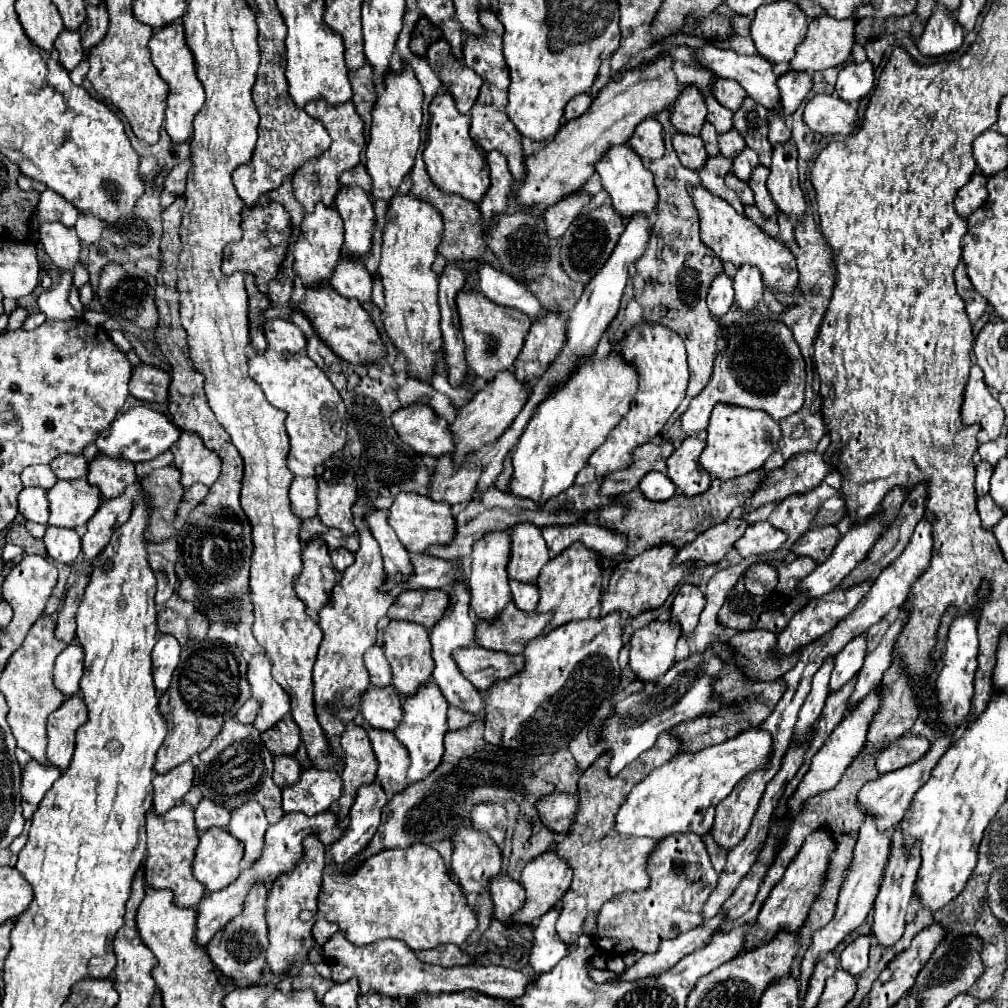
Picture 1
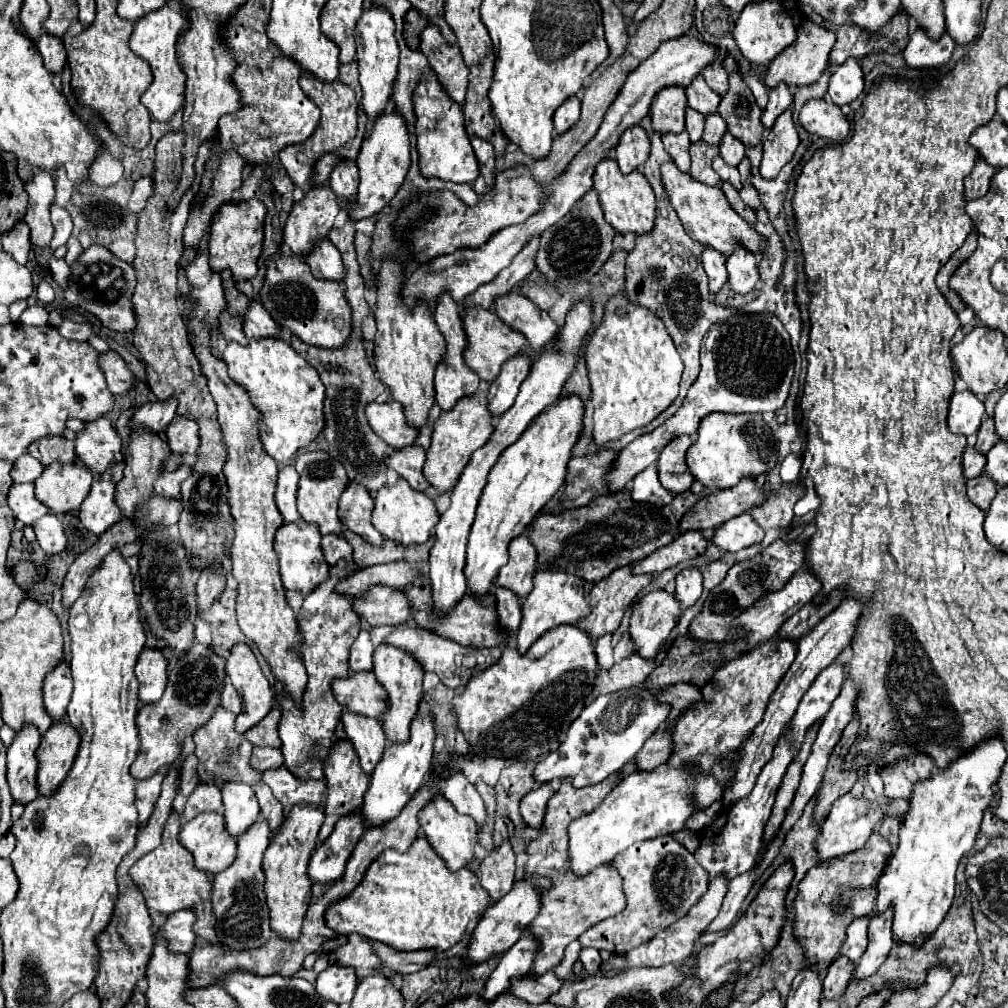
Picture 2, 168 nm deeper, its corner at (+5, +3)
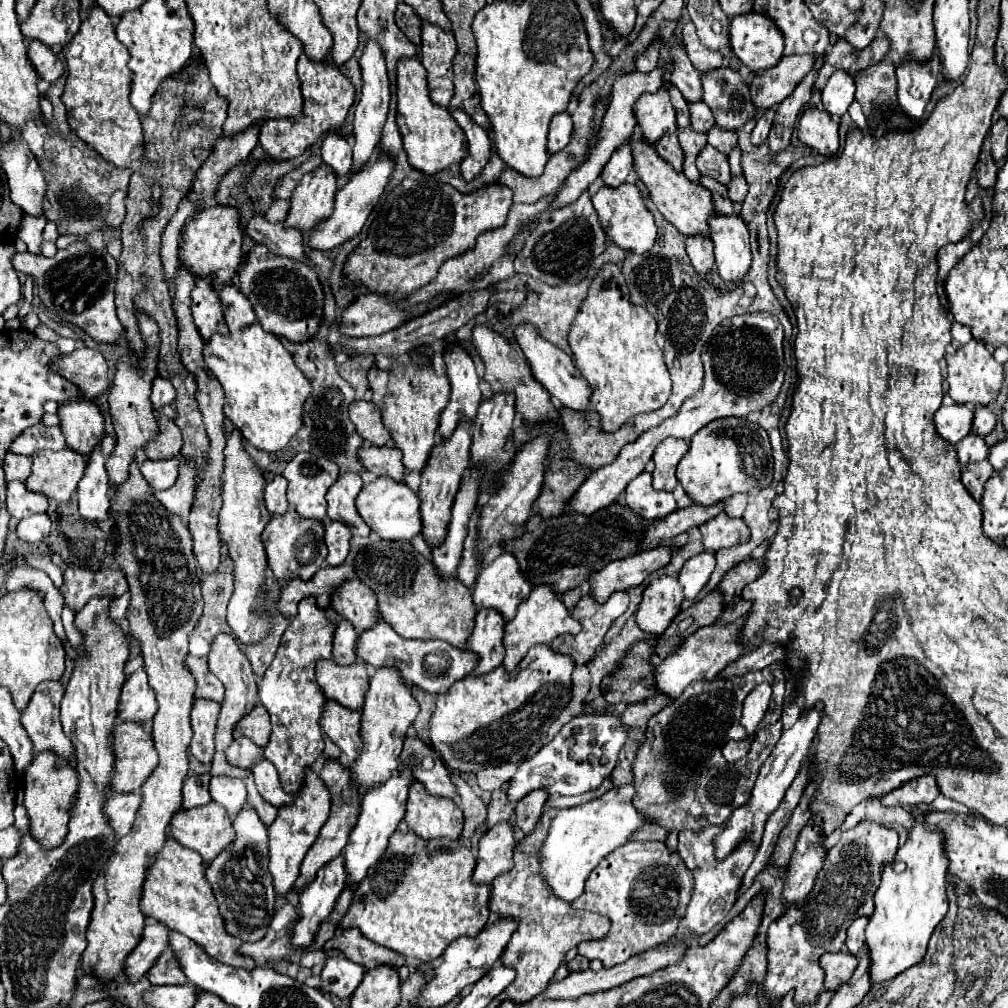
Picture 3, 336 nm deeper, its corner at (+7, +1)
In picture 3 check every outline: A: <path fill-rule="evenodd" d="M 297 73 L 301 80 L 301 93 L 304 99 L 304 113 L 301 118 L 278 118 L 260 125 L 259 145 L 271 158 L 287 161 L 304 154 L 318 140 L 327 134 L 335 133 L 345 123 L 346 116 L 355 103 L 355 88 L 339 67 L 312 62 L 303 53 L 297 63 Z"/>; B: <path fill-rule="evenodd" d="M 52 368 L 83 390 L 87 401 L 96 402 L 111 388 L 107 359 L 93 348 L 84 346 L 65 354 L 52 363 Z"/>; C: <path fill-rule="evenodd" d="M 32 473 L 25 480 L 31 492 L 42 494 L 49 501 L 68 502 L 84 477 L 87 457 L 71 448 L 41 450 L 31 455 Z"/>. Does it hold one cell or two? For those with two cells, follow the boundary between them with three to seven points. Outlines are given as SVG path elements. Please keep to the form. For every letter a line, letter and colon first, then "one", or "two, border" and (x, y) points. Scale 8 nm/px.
A: one
B: one
C: one

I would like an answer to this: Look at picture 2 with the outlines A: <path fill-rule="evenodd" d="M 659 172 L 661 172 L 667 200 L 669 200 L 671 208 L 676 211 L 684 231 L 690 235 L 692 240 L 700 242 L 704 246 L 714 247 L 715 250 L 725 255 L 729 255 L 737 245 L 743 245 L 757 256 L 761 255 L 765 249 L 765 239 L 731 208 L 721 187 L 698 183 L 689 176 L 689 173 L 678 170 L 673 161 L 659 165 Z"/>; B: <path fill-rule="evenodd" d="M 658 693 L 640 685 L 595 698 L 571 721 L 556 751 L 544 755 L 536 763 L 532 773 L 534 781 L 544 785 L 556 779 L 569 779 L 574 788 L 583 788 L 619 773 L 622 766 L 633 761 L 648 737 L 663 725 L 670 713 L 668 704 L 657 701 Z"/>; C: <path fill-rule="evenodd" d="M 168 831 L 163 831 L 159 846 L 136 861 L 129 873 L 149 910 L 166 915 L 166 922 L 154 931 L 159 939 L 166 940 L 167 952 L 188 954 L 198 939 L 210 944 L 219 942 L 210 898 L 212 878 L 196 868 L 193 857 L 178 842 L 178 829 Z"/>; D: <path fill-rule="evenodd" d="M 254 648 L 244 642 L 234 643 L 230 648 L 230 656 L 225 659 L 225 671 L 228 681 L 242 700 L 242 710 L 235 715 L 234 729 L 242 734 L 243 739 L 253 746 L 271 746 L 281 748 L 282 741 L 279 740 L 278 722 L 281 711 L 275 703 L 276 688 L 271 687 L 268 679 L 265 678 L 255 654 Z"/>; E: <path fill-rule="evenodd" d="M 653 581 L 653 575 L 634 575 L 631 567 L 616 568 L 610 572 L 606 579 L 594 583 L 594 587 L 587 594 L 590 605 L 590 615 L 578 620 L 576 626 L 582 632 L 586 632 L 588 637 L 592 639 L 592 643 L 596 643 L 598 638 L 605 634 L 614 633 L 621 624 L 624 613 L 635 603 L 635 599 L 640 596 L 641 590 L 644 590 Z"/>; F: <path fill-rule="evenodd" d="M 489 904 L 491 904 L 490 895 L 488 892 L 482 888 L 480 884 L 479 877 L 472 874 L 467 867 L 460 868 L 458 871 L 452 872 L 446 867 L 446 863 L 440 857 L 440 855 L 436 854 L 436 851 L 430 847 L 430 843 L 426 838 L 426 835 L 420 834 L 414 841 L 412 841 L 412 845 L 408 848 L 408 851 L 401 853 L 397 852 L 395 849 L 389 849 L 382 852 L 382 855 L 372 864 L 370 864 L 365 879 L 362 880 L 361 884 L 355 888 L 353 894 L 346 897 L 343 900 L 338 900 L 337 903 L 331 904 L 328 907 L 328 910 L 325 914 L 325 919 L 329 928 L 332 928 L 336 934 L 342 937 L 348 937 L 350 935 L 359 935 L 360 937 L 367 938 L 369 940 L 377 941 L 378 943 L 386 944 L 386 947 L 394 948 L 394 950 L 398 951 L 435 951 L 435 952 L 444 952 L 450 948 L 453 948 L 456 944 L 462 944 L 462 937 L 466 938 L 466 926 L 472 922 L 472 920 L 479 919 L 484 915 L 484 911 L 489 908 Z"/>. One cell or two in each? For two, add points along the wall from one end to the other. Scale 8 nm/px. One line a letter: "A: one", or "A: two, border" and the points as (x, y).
A: one
B: one
C: two, border (166, 915), (177, 909), (186, 908), (190, 910), (194, 916), (191, 929), (198, 938)
D: two, border (276, 704), (259, 720), (242, 734)
E: one
F: one

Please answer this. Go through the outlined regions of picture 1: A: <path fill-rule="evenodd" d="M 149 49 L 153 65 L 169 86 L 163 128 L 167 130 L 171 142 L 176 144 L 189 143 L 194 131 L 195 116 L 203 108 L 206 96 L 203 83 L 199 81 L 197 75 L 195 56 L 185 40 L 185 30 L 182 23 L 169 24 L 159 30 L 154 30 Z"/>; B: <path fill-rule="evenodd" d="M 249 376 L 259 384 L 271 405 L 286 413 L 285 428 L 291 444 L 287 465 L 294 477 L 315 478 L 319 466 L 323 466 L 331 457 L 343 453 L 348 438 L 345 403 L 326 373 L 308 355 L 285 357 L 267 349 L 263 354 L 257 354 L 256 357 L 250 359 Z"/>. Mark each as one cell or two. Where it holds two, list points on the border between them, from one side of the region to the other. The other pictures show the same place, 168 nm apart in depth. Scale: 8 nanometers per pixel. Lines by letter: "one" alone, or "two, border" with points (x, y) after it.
A: one
B: one

